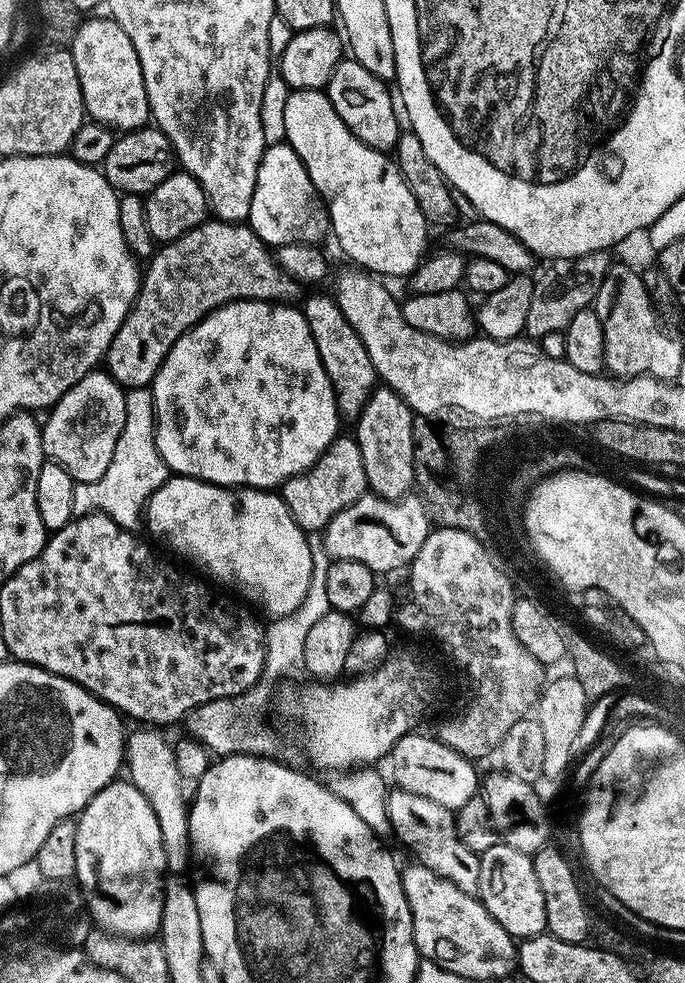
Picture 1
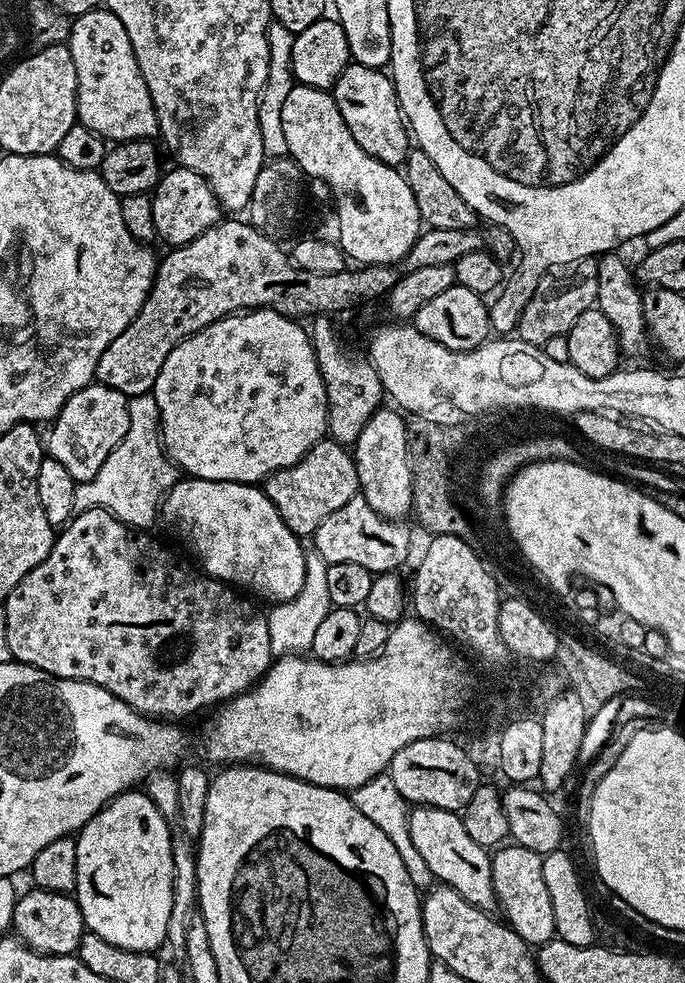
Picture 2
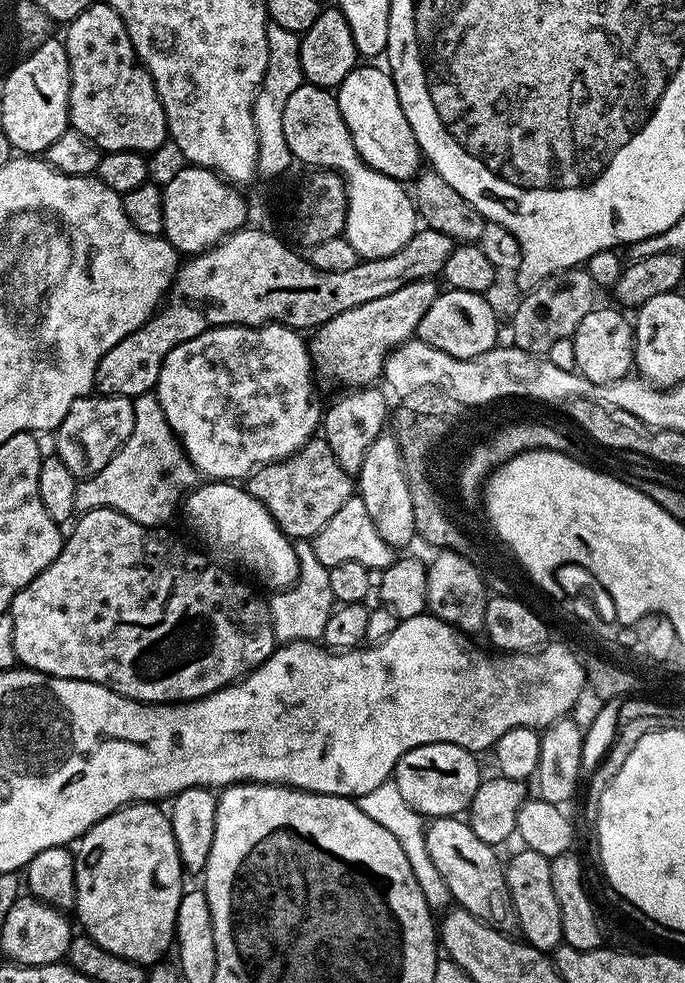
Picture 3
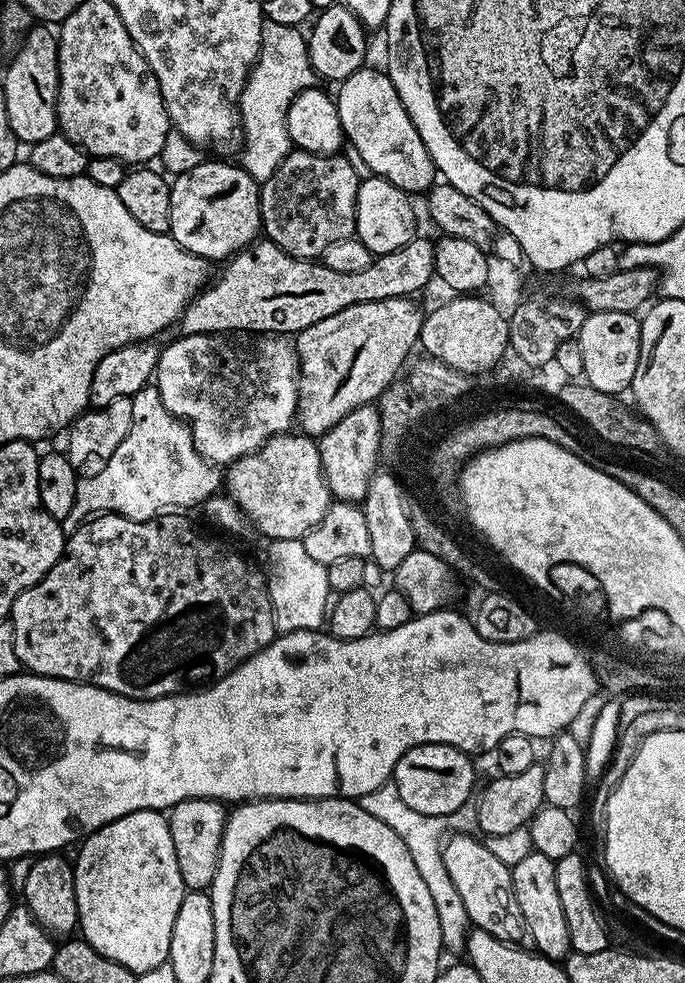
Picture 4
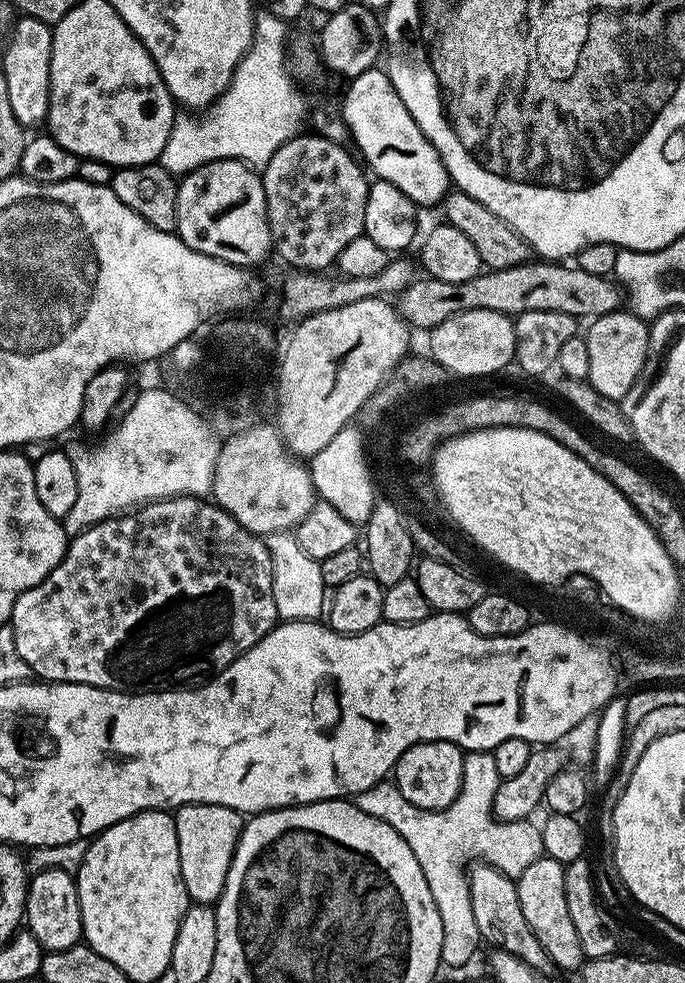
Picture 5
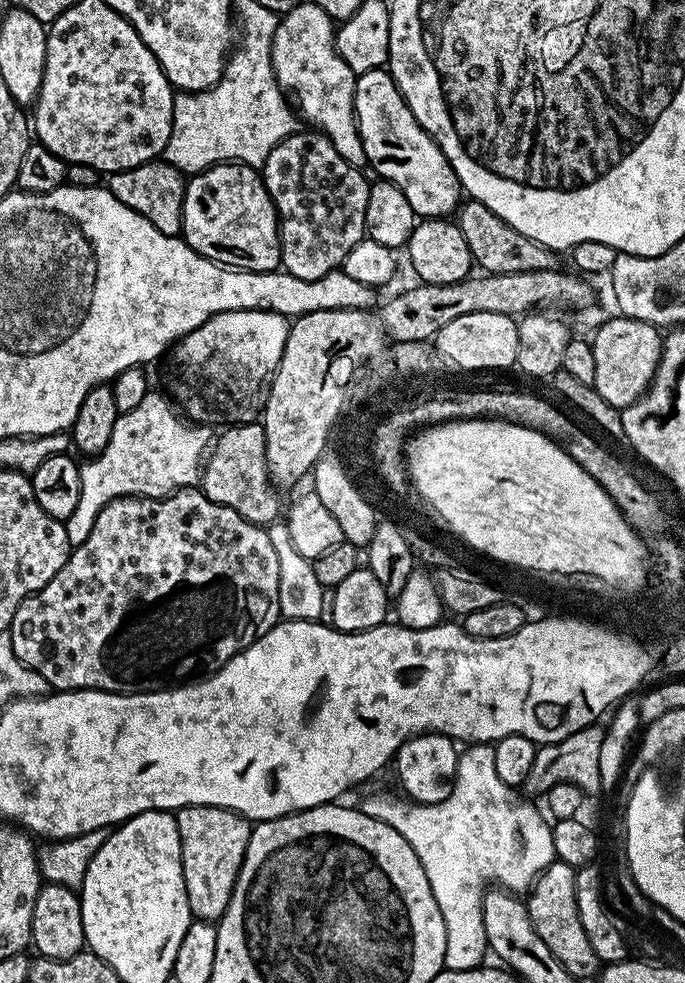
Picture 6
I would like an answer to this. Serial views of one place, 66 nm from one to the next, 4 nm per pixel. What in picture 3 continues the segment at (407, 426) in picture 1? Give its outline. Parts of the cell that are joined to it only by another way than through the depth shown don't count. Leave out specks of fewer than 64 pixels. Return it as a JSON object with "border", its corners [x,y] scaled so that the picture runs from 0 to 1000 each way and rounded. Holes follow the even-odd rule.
{"border":[[[569,439],[549,444],[520,481],[520,501],[524,512],[546,531],[547,538],[571,558],[587,557],[606,548],[604,519],[600,518],[597,492],[591,488],[582,447]]]}

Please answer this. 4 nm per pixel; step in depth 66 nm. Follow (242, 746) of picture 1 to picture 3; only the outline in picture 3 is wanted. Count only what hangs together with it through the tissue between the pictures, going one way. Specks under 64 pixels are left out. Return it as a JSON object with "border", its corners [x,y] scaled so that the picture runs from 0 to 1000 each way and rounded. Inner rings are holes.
{"border":[[[455,549],[431,550],[432,567],[438,573],[432,591],[423,598],[403,600],[391,610],[391,620],[397,626],[397,636],[404,652],[423,651],[466,652],[476,641],[476,629],[482,629],[488,611],[482,600],[482,584],[479,577],[464,568],[455,557]]]}

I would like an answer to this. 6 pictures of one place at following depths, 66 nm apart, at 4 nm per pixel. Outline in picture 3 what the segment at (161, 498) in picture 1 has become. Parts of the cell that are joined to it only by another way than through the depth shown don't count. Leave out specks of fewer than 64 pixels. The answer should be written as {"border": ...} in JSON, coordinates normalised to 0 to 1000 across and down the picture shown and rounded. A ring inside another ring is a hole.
{"border":[[[345,490],[293,491],[270,504],[267,521],[288,547],[299,553],[296,556],[305,563],[315,562],[317,571],[333,576],[352,574],[359,581],[369,582],[391,600],[423,598],[432,591],[438,573],[431,552],[409,538],[406,531],[400,531],[388,515],[365,504],[361,495]]]}

